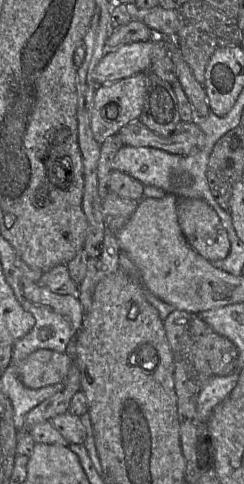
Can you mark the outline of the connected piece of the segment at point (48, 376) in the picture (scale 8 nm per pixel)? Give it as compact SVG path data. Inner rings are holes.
M40 349L24 358L17 365L17 373L30 389L62 383L68 375L72 359L67 353Z

